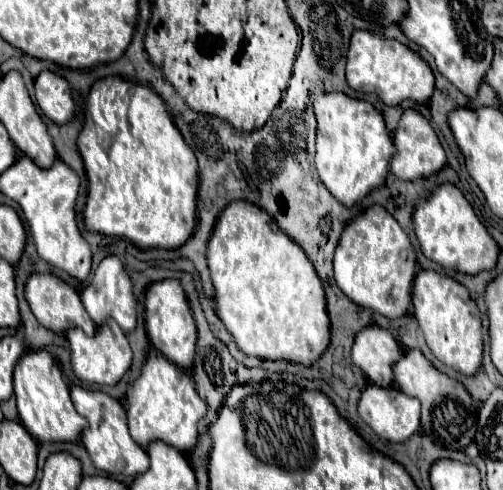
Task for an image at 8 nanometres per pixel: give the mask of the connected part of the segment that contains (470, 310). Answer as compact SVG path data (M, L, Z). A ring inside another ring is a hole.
M420 271L412 285L412 305L432 355L464 375L476 375L482 367L482 319L468 289L436 271Z

